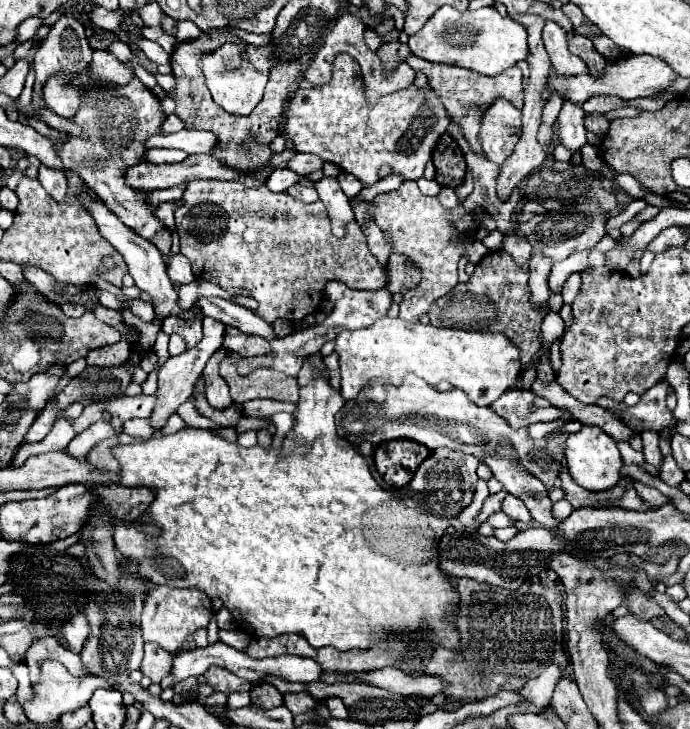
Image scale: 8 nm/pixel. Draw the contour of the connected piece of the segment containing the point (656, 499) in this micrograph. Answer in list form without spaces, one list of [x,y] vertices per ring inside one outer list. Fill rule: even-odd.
[[[634,481],[634,489],[636,489],[636,493],[638,493],[648,505],[660,507],[660,505],[664,505],[664,503],[670,503],[670,499],[664,497],[658,489],[654,489],[654,487],[650,487],[650,485],[642,483],[642,481]]]

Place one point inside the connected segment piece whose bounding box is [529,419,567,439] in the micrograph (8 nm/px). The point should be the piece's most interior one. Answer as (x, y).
(538, 430)

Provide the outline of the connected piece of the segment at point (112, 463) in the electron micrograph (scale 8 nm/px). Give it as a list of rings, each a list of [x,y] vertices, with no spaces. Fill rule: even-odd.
[[[106,439],[106,441],[100,441],[90,453],[88,453],[88,463],[92,463],[92,467],[96,467],[98,471],[104,471],[104,473],[118,473],[118,461],[110,455],[110,447],[118,445],[116,439]]]

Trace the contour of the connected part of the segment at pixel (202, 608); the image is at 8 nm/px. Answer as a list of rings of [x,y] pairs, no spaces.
[[[154,585],[146,591],[144,597],[144,611],[140,623],[142,637],[144,641],[158,643],[162,649],[174,653],[188,635],[208,625],[212,613],[214,611],[210,605],[210,597],[206,593],[198,593],[198,589],[176,589],[176,587]]]

